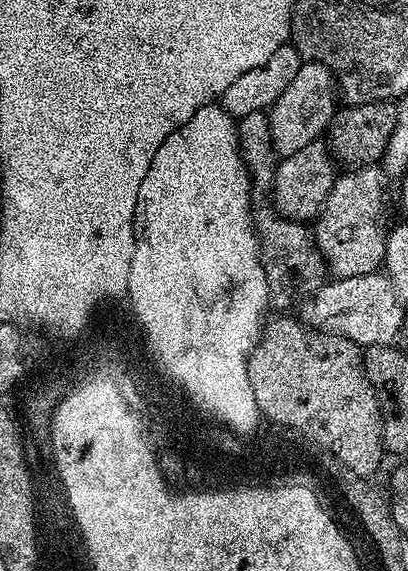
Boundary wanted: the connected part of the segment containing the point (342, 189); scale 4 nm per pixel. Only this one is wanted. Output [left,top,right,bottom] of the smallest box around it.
[316,164,388,278]

